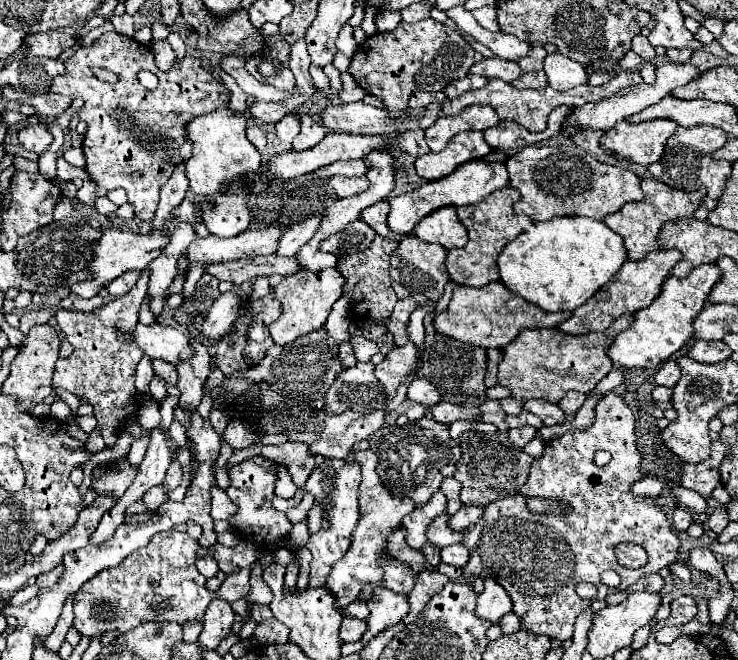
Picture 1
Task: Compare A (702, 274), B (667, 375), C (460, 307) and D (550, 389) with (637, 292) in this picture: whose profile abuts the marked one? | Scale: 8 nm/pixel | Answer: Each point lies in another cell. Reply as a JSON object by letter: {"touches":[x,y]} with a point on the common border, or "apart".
{"A":{"touches":[655,297]},"B":"apart","C":{"touches":[565,319]},"D":{"touches":[594,331]}}

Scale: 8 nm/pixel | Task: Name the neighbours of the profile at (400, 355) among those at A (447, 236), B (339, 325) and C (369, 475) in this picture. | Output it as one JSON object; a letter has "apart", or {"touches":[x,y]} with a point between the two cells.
{"A":"apart","B":"apart","C":"apart"}

